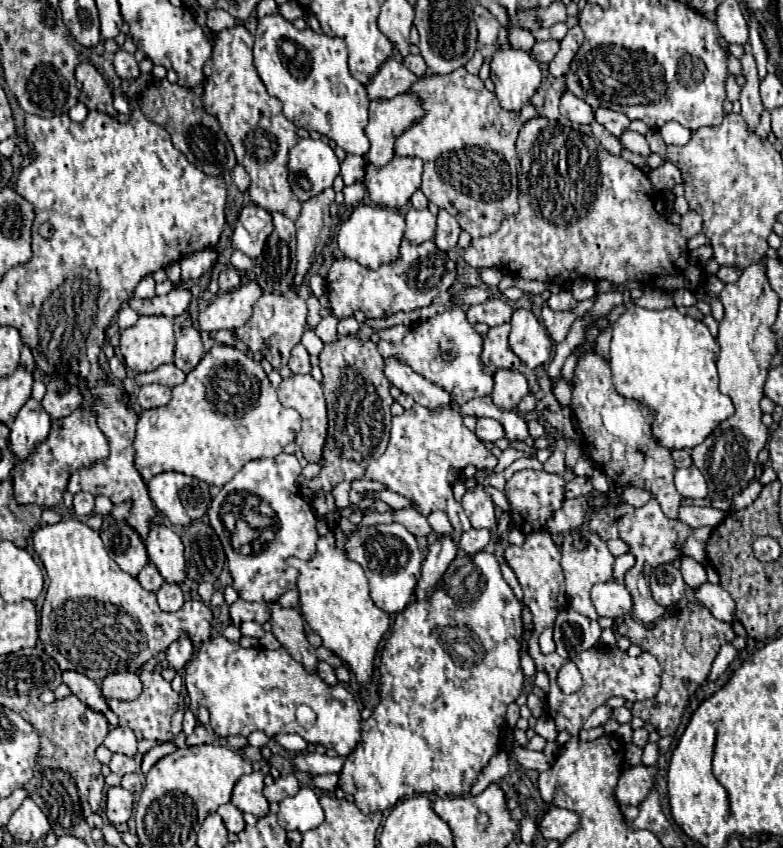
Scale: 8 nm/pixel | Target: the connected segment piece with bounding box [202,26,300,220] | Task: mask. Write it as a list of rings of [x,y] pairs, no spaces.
[[[234,26],[234,28],[214,34],[214,50],[212,50],[214,72],[204,84],[202,104],[208,114],[218,118],[224,134],[228,136],[228,140],[234,148],[238,164],[242,164],[246,168],[246,172],[250,176],[250,190],[248,192],[250,192],[252,202],[268,212],[282,212],[290,220],[296,220],[300,216],[300,202],[292,194],[292,188],[288,182],[288,170],[286,170],[288,152],[292,150],[292,146],[298,140],[296,126],[290,120],[286,120],[286,116],[282,114],[280,100],[276,100],[274,96],[270,96],[266,92],[266,86],[262,84],[262,80],[252,64],[252,46],[254,46],[254,38],[250,36],[250,32],[244,26]]]

